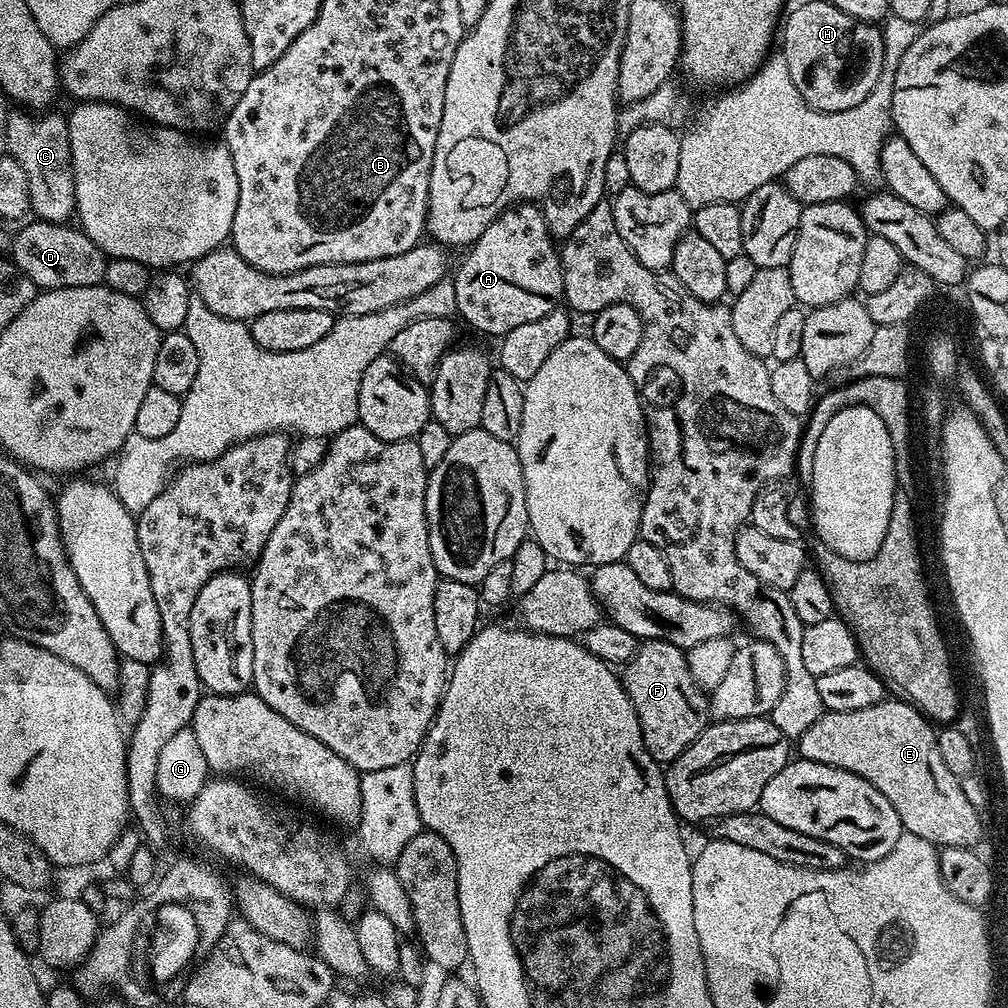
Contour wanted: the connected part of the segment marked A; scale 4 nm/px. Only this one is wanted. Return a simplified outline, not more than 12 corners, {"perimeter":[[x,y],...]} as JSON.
{"perimeter":[[516,202],[461,262],[458,316],[503,338],[561,307],[560,248]]}

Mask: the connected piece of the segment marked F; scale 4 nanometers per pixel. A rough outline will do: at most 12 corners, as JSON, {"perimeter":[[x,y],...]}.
{"perimeter":[[645,640],[623,669],[646,750],[671,764],[708,727],[685,649]]}

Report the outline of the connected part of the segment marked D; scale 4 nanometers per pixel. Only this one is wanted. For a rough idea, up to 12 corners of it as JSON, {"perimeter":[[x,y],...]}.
{"perimeter":[[39,218],[10,259],[37,289],[104,284],[109,257],[83,230]]}

